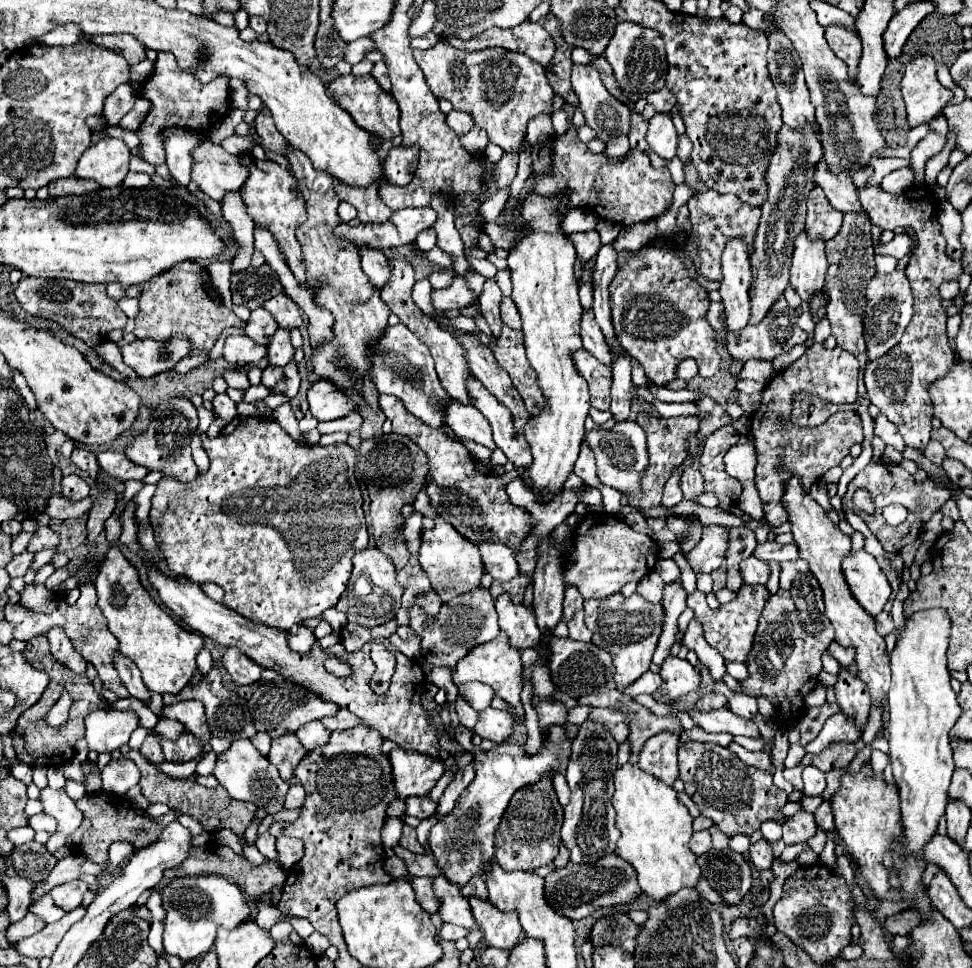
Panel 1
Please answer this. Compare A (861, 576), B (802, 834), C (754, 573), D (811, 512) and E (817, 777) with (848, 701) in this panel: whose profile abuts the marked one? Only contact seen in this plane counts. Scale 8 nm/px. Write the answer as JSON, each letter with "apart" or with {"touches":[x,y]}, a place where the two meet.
{"A":"apart","B":"apart","C":"apart","D":{"touches":[865,685]},"E":"apart"}

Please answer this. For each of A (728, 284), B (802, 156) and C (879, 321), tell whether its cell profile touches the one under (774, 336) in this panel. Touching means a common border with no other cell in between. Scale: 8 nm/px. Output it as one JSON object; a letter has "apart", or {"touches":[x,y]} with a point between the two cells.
{"A":{"touches":[739,332]},"B":{"touches":[767,311]},"C":"apart"}

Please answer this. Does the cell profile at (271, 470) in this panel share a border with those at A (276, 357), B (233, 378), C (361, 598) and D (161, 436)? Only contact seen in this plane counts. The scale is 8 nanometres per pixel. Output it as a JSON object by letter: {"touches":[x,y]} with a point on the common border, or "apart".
{"A":"apart","B":"apart","C":{"touches":[350,575]},"D":{"touches":[180,479]}}

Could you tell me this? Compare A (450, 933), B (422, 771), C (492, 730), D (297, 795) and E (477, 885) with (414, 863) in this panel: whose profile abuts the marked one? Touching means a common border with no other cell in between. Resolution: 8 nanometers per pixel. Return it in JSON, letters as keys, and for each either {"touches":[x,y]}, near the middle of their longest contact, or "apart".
{"A":"apart","B":"apart","C":"apart","D":"apart","E":"apart"}

